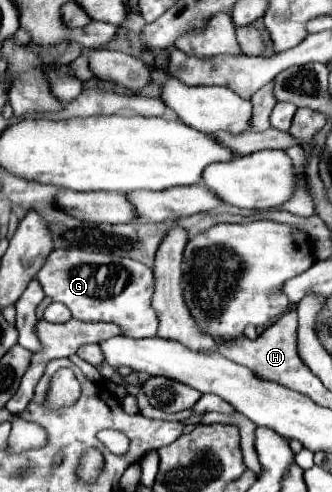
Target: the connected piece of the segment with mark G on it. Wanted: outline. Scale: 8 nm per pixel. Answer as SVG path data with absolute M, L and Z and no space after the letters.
M54 249L54 255L50 253L44 267L38 271L38 281L46 297L64 303L78 321L112 321L124 329L126 337L156 335L158 321L150 305L154 277L152 269L140 261L82 249Z

